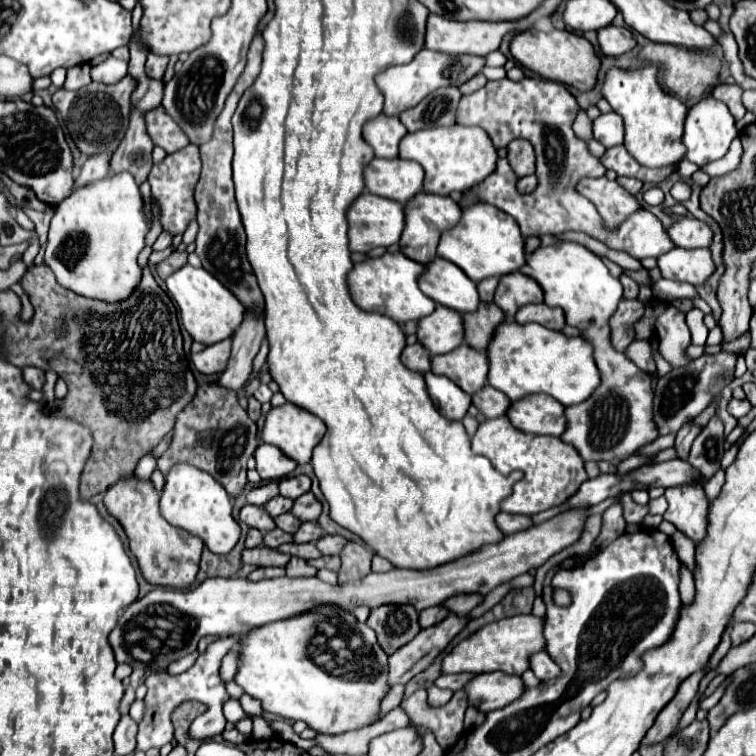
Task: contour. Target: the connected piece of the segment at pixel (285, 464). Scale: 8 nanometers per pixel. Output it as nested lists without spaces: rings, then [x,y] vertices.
[[[261,443],[257,447],[255,461],[257,461],[257,471],[259,471],[261,479],[281,479],[297,467],[275,445],[265,445],[265,443]]]

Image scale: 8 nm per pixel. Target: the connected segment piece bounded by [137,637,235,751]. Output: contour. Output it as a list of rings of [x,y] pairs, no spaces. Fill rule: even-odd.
[[[223,637],[223,639],[217,639],[215,643],[209,645],[209,649],[197,657],[195,665],[191,669],[187,669],[185,673],[181,675],[167,675],[165,671],[157,671],[157,673],[151,673],[147,679],[145,679],[145,685],[147,685],[147,697],[145,697],[145,703],[147,703],[147,711],[145,711],[145,717],[143,721],[139,723],[139,733],[137,733],[137,751],[147,751],[151,747],[163,747],[165,743],[171,743],[173,741],[173,721],[171,721],[171,715],[173,711],[185,703],[185,701],[199,701],[207,707],[205,713],[201,713],[195,723],[191,725],[191,735],[197,737],[197,739],[209,739],[213,735],[219,735],[223,733],[225,729],[225,717],[223,717],[223,703],[229,699],[227,691],[225,691],[225,683],[221,681],[219,677],[219,665],[221,665],[221,659],[223,655],[235,645],[235,639],[233,637]]]

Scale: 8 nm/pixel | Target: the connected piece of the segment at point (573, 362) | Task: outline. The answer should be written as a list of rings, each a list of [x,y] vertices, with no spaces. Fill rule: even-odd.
[[[505,321],[503,327],[499,325],[499,329],[495,331],[495,339],[489,347],[489,385],[503,391],[511,401],[519,401],[535,393],[545,393],[555,397],[561,405],[571,407],[589,399],[599,383],[601,375],[593,361],[593,347],[583,337],[565,337],[561,331],[547,329],[539,323],[519,325],[515,321]]]

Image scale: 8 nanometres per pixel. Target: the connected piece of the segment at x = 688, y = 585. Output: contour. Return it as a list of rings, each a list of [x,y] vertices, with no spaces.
[[[683,565],[681,567],[681,583],[679,583],[679,591],[681,591],[681,599],[683,605],[691,605],[695,599],[695,583],[693,583],[693,575],[689,573],[689,569]]]

